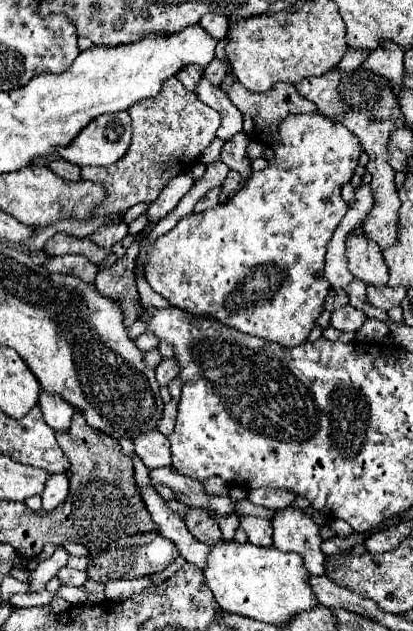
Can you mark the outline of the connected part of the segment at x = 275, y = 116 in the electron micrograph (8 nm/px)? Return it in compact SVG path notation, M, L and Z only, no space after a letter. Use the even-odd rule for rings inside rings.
M235 81L229 91L227 91L227 97L239 107L239 111L243 113L245 117L245 127L243 131L253 139L253 141L259 141L267 147L273 147L277 145L279 141L279 123L289 117L289 115L295 115L295 113L319 113L317 105L307 101L305 97L301 97L293 85L275 85L275 89L269 89L267 93L251 93L249 89L245 89L243 85L239 85L239 81Z

